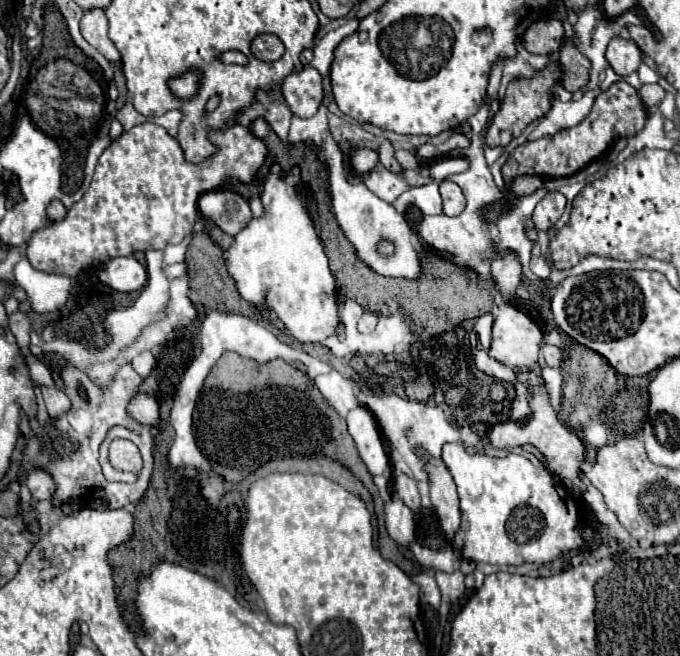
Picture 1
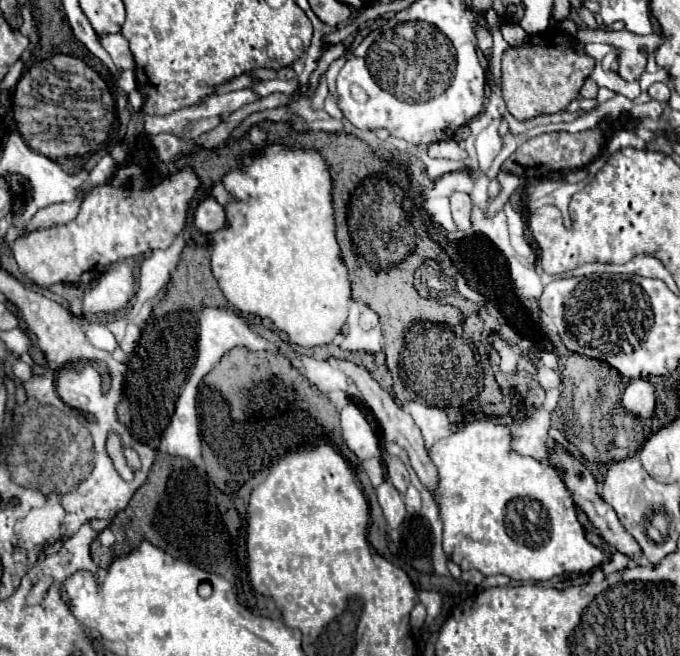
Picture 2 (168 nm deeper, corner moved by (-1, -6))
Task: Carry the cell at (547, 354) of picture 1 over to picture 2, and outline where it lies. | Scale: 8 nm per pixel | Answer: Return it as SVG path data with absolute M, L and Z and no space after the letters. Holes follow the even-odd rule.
M539 367L539 373L537 373L537 381L539 381L541 389L545 389L545 391L549 391L549 389L555 389L555 387L559 387L559 383L561 383L559 375L557 375L555 371L547 369L547 367Z

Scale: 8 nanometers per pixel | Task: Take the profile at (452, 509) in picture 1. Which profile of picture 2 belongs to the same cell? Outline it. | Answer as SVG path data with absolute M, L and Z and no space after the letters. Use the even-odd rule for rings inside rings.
M341 361L341 367L347 367L349 377L351 377L353 383L359 387L359 391L361 391L365 403L369 405L369 409L371 409L373 415L377 417L377 421L379 421L379 425L381 425L381 431L383 431L383 439L401 445L401 447L409 453L411 467L413 467L415 473L419 475L421 483L423 483L429 491L433 491L433 489L435 489L435 467L431 467L431 459L427 459L427 449L423 447L423 437L421 437L421 431L419 431L419 427L415 425L415 421L393 401L393 397L391 397L385 389L379 387L379 383L369 375L369 371L367 371L365 367L359 367L359 365L351 363L351 361Z

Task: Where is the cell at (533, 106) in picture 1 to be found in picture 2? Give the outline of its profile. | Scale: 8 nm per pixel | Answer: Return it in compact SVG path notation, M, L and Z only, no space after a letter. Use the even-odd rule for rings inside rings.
M547 27L537 35L537 41L529 39L519 47L505 49L503 53L501 93L507 111L519 121L565 111L569 103L579 97L579 91L593 67L595 59L585 53L577 53L571 35L559 27Z

